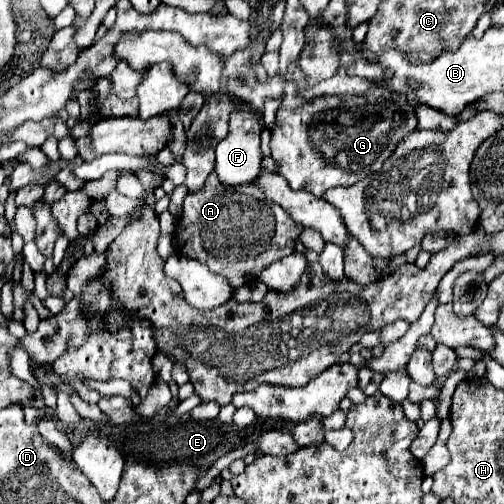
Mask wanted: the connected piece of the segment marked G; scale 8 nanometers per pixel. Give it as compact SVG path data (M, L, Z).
M287 86L285 90L285 96L283 96L283 102L277 110L277 120L275 124L271 126L271 158L275 160L275 166L277 166L277 172L283 174L283 178L289 182L289 186L293 190L307 190L311 194L315 194L317 198L321 198L321 194L329 188L335 188L335 186L353 186L355 182L359 182L361 178L373 174L373 172L379 172L381 170L381 164L391 156L391 152L395 150L397 142L407 136L411 130L415 130L417 122L415 122L415 106L411 106L407 102L407 98L403 98L401 94L395 94L391 90L371 90L371 94L365 94L363 98L315 98L315 102L299 102L299 98L295 98L295 86Z

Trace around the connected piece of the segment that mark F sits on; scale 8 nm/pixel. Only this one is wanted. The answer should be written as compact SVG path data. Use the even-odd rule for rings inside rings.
M237 108L229 116L229 132L225 138L219 140L217 144L217 160L215 160L215 172L219 182L223 184L245 184L253 182L257 174L261 172L261 148L259 148L259 134L261 134L261 124L259 118L243 108Z

